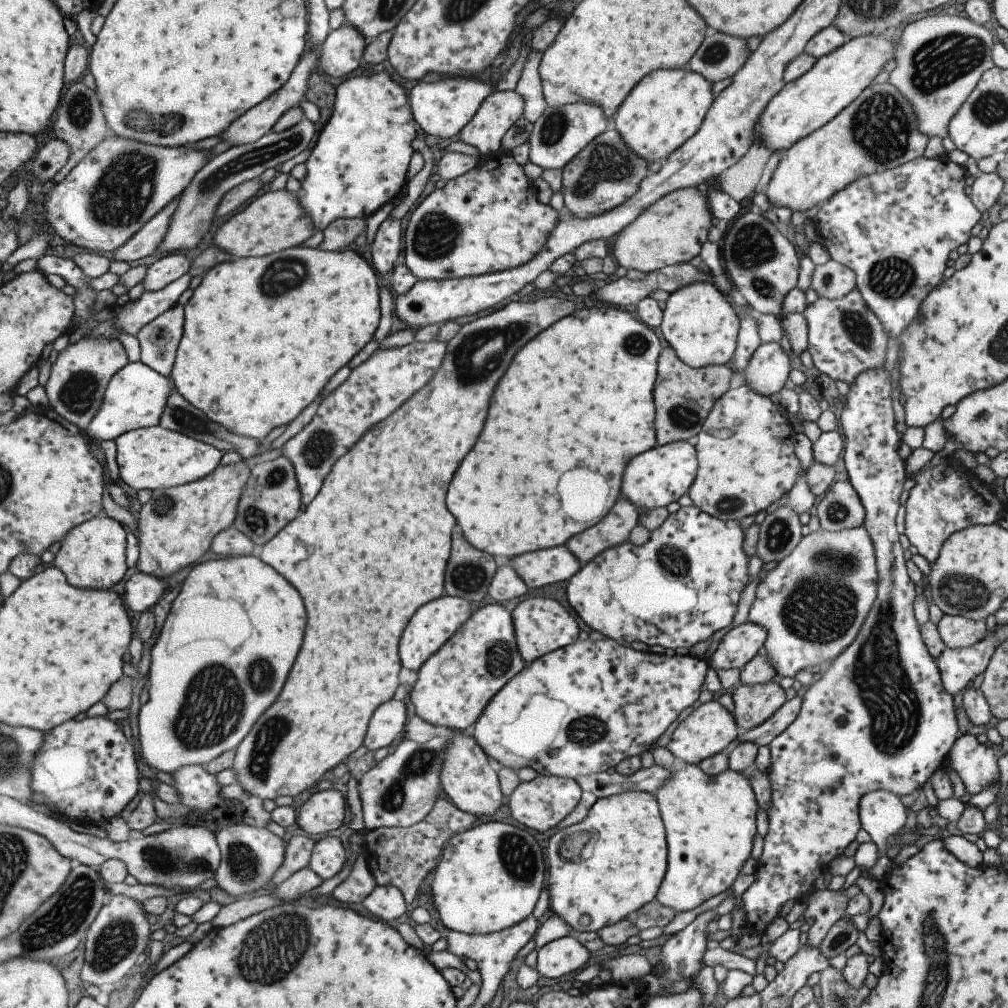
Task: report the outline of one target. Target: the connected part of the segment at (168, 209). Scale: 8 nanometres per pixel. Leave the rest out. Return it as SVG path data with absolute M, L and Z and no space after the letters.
M177 198L166 204L157 214L154 214L133 236L113 251L114 260L135 262L156 252L156 246L161 242L169 217L175 210Z

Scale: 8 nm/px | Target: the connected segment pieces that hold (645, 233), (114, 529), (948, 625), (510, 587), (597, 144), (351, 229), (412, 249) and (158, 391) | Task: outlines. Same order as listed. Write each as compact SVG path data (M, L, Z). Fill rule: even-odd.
M696 187L671 191L648 206L633 222L615 235L609 254L617 266L648 273L665 265L688 263L700 253L711 226L712 214L705 196ZM617 236L617 237L616 237Z
M103 512L89 520L74 526L60 540L60 547L52 559L53 567L64 574L66 581L82 589L119 588L125 576L125 541L124 527Z
M942 615L936 625L936 629L944 646L952 649L974 645L986 635L985 620L977 619L974 621L959 615Z
M511 564L496 568L487 589L489 598L496 603L519 598L519 596L523 596L525 592L527 592L527 586L513 570Z
M612 127L606 128L598 134L589 144L586 144L563 168L561 171L561 188L564 206L563 210L575 215L580 219L588 219L602 215L613 207L625 202L638 189L638 184L645 178L645 172L649 163L638 157L619 136L619 133Z
M335 219L322 230L322 241L317 248L324 251L340 251L347 248L365 229L364 219Z
M506 152L489 153L489 156L483 160L483 166L479 164L479 166L474 166L471 170L464 172L462 175L449 179L442 188L433 190L433 192L423 198L413 212L411 212L407 226L405 226L405 230L403 230L403 262L411 271L411 274L419 280L460 279L463 277L488 275L489 273L512 269L525 264L541 250L549 233L558 223L558 213L559 212L551 208L550 205L542 204L537 201L536 189L532 181L525 176L523 167L515 162L511 154Z
M140 360L128 362L108 380L101 406L89 421L85 435L89 439L115 440L120 434L158 424L166 398L173 390L171 380L161 376Z

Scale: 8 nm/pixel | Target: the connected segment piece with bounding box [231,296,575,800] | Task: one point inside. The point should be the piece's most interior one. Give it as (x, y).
(371, 547)

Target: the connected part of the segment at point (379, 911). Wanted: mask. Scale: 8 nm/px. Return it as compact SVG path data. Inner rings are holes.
M375 885L361 901L361 906L380 921L395 920L406 911L406 902L396 886Z

